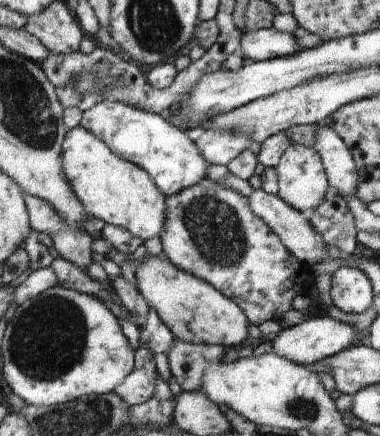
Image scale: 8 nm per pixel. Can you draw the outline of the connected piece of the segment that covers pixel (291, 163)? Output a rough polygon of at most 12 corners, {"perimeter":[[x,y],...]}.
{"perimeter":[[291,143],[275,169],[278,197],[302,213],[324,202],[327,171]]}

